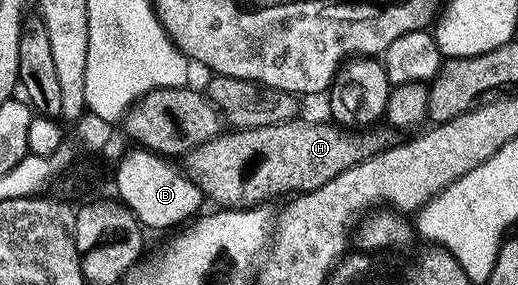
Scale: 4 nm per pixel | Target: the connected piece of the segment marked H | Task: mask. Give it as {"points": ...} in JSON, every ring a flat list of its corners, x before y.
{"points":[[296,118,277,125,221,132,209,142,186,153,183,164,187,175,202,190,204,197,217,203,214,205,221,208,253,208,291,191,293,194,301,194,319,189,326,182,331,182,336,176,349,170,350,166,375,155,381,147,388,145,390,140,381,128,359,131,346,129,329,120,311,123]]}

